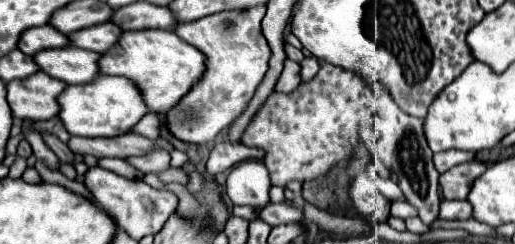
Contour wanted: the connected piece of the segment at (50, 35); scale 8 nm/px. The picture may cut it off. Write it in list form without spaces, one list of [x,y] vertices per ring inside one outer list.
[[[47,24],[47,26],[39,26],[39,28],[29,28],[27,32],[23,32],[17,46],[19,46],[19,50],[33,56],[35,52],[41,52],[41,50],[47,50],[47,48],[71,46],[71,38]]]

